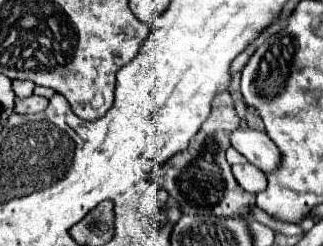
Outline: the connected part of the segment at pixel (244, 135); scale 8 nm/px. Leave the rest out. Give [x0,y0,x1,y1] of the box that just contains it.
[230,128,282,174]

